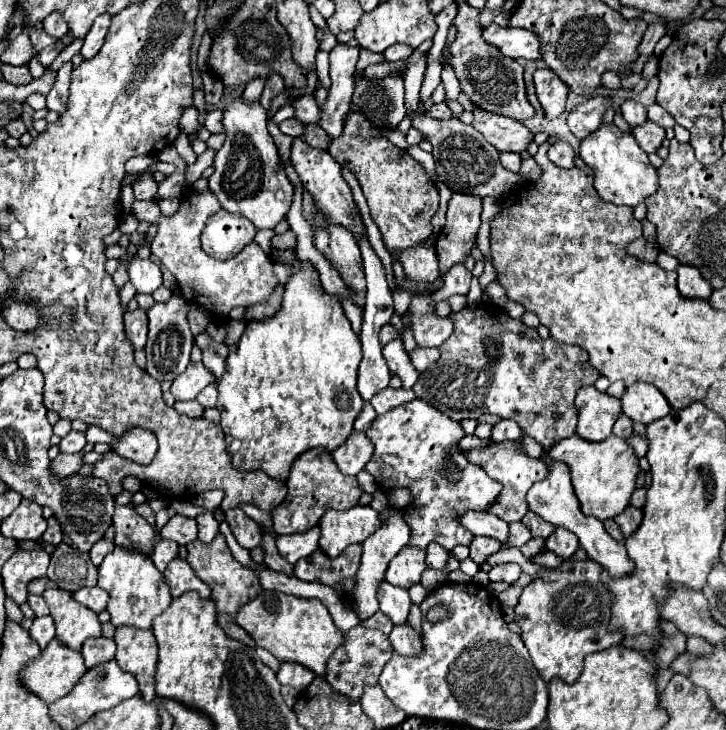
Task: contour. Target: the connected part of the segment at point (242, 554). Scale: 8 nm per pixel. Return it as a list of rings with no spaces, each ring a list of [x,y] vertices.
[[[222,522],[220,524],[220,532],[224,534],[224,537],[226,539],[226,543],[228,547],[230,548],[232,555],[234,558],[240,562],[243,566],[252,568],[255,570],[262,570],[262,568],[267,568],[266,564],[261,563],[255,563],[249,554],[249,550],[246,550],[245,548],[241,547],[238,542],[236,541],[234,535],[232,534],[230,530],[230,526],[226,524],[226,522]]]

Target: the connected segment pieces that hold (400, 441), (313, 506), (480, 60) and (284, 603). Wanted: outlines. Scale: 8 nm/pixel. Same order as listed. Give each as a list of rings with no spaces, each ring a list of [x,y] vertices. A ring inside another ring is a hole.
[[[416,398],[404,406],[398,406],[390,412],[378,416],[372,422],[370,430],[366,430],[366,436],[374,444],[374,456],[366,464],[366,470],[374,476],[376,486],[382,492],[390,492],[396,488],[408,488],[412,494],[412,502],[408,506],[414,506],[414,512],[404,512],[404,520],[410,526],[408,546],[426,550],[430,542],[436,542],[446,552],[452,552],[452,548],[458,544],[470,546],[474,536],[460,524],[460,516],[468,510],[488,512],[488,508],[496,502],[496,496],[500,494],[502,484],[492,480],[480,466],[474,466],[472,462],[468,462],[466,452],[462,452],[462,448],[458,446],[458,442],[466,436],[460,422],[450,420],[436,408],[428,406],[424,400]]]
[[[312,448],[304,454],[300,454],[292,466],[292,472],[286,480],[288,494],[286,500],[274,508],[272,512],[272,522],[274,522],[274,532],[276,536],[288,534],[290,532],[290,516],[300,510],[308,518],[308,528],[318,526],[320,518],[324,516],[326,510],[346,510],[354,508],[358,504],[358,498],[362,496],[362,488],[358,486],[354,476],[346,476],[336,468],[336,462],[332,460],[330,452],[324,448]]]
[[[458,4],[458,16],[454,18],[454,26],[456,26],[458,34],[456,34],[456,40],[450,46],[448,62],[460,74],[458,76],[460,86],[476,106],[490,110],[494,114],[508,116],[508,118],[514,118],[518,122],[524,122],[524,120],[532,118],[536,112],[526,98],[522,66],[516,60],[500,54],[498,48],[484,42],[484,38],[480,36],[482,28],[478,24],[478,14],[480,12],[476,8],[472,8],[468,4]]]
[[[262,592],[248,604],[244,604],[236,614],[236,624],[242,626],[260,648],[272,652],[280,662],[290,660],[310,668],[314,674],[324,676],[326,660],[342,644],[344,634],[332,622],[326,606],[312,598],[296,598],[282,592]]]

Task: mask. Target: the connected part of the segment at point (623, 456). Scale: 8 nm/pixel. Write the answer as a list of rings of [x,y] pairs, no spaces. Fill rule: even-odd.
[[[574,434],[570,438],[558,440],[548,450],[548,456],[552,456],[556,462],[568,464],[574,494],[578,496],[580,510],[586,516],[608,520],[624,512],[632,492],[636,490],[636,476],[640,472],[638,458],[626,440],[618,436],[610,436],[604,442],[588,442]]]

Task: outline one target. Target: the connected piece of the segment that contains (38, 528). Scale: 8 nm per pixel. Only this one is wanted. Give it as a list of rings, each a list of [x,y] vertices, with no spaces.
[[[26,498],[6,520],[2,520],[2,534],[14,540],[38,540],[44,530],[46,518],[42,516],[42,506]]]

